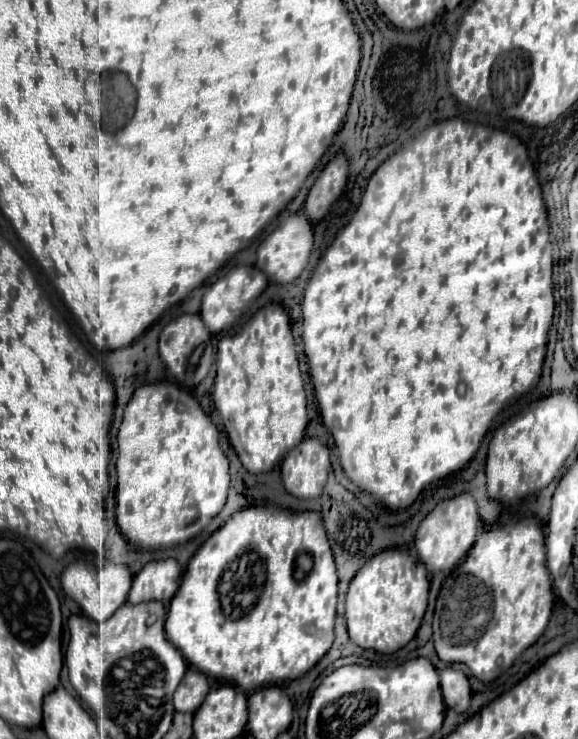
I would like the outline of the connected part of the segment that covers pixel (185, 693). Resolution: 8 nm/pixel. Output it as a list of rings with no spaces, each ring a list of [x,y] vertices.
[[[189,668],[185,674],[185,680],[181,682],[181,688],[177,688],[177,692],[173,696],[175,710],[193,714],[203,704],[207,692],[209,692],[209,678],[201,676],[201,672],[193,672],[193,668]]]

